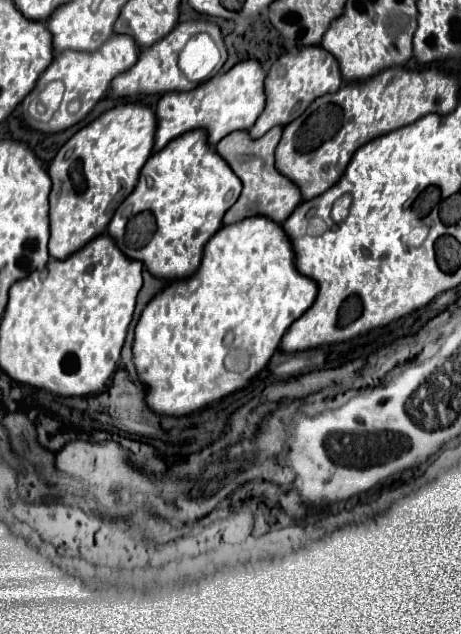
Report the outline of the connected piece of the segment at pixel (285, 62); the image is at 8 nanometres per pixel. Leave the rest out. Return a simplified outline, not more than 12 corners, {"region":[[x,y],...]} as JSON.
{"region":[[321,46],[279,56],[267,104],[249,128],[261,138],[299,118],[343,80]]}

